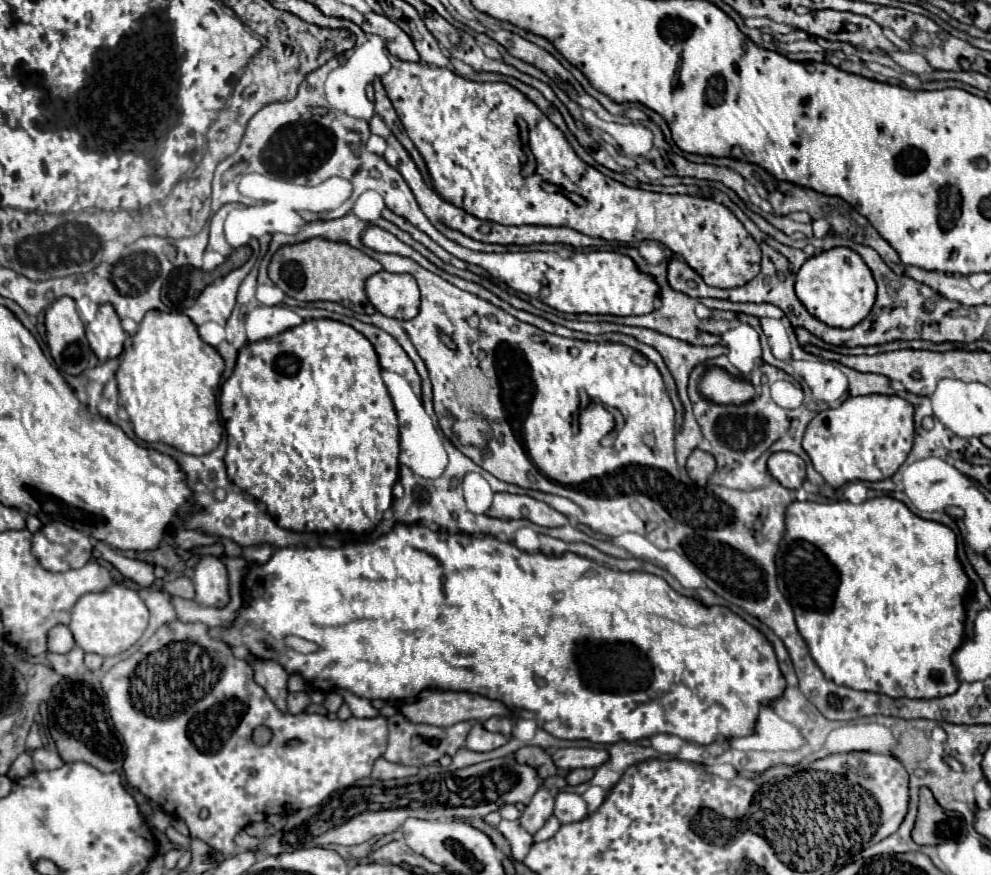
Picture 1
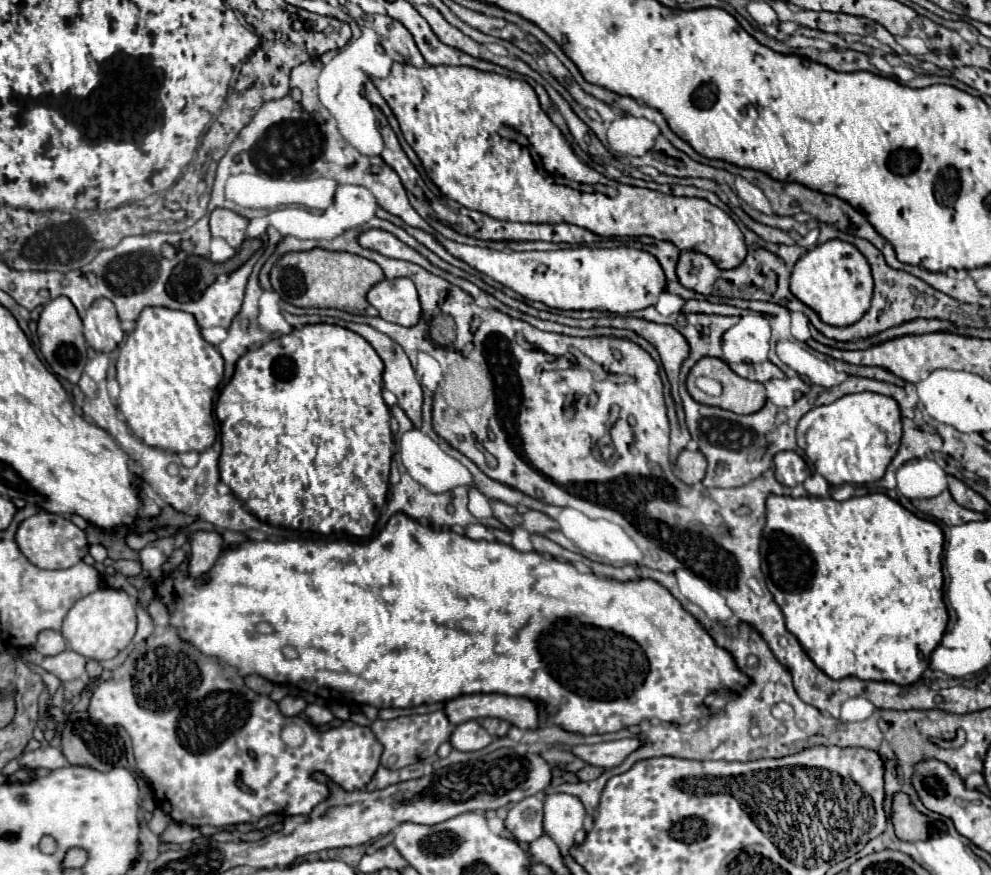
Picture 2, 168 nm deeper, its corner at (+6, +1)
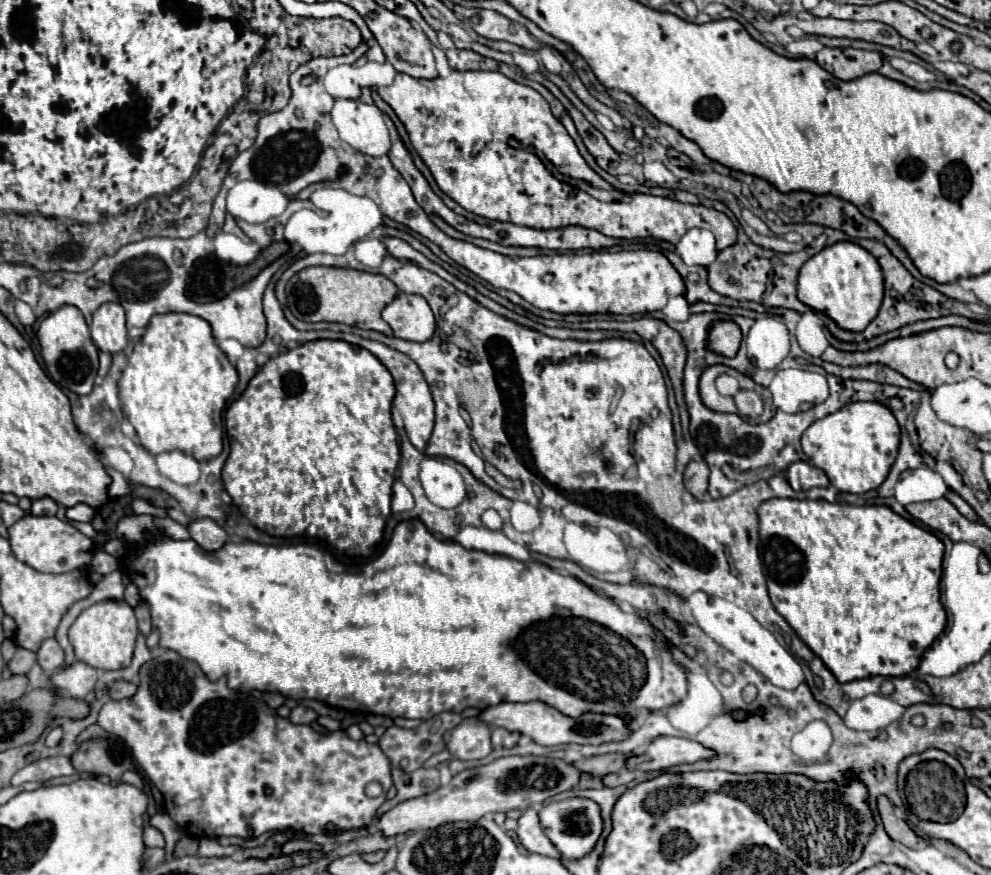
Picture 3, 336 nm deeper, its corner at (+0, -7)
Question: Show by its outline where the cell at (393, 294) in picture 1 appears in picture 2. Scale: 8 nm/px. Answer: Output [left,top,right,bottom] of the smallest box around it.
[368,278,420,326]

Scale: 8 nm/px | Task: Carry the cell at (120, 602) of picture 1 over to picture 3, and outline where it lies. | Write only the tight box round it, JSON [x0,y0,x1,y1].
[68,600,138,670]

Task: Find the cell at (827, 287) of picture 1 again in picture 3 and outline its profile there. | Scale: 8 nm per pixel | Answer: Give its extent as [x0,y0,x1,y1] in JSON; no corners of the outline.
[798,242,884,332]

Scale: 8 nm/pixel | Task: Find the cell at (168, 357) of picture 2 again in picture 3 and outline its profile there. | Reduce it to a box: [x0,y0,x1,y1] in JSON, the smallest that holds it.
[118,314,238,460]

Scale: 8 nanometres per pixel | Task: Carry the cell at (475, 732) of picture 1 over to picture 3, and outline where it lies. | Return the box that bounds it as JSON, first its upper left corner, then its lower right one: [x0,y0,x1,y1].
[444,718,492,760]

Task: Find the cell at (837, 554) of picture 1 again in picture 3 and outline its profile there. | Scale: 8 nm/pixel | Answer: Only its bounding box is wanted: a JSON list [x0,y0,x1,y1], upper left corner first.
[758,498,946,682]

